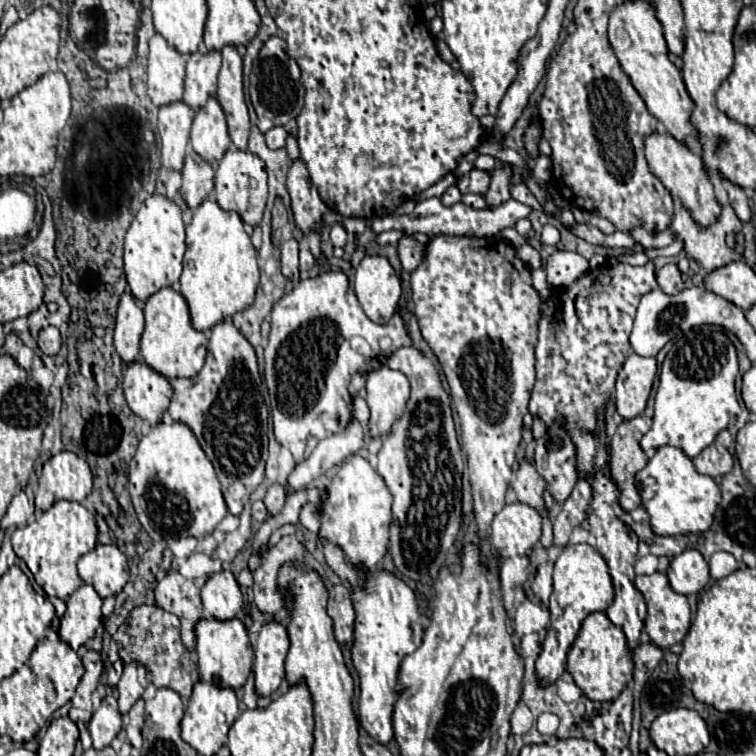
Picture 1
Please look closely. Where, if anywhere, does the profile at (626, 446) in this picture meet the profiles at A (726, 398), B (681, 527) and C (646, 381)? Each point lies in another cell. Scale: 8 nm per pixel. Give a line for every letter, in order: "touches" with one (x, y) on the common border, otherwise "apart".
A: touches (643, 435)
B: touches (635, 482)
C: touches (633, 418)

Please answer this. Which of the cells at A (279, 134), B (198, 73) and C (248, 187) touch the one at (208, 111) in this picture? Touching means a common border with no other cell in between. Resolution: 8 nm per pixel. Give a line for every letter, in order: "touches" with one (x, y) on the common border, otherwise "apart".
A: apart
B: touches (205, 104)
C: touches (223, 155)

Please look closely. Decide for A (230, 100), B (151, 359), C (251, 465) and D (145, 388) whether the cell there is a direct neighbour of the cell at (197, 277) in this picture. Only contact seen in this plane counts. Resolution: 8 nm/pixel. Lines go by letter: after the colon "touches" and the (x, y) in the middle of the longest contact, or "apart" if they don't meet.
A: apart
B: touches (189, 315)
C: touches (218, 323)
D: apart

